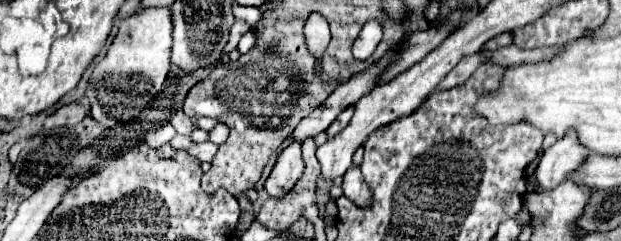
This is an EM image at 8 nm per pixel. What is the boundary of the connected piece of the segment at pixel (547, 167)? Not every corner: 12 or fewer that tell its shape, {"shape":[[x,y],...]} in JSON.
{"shape":[[575,134],[545,150],[535,192],[553,190],[589,150]]}

